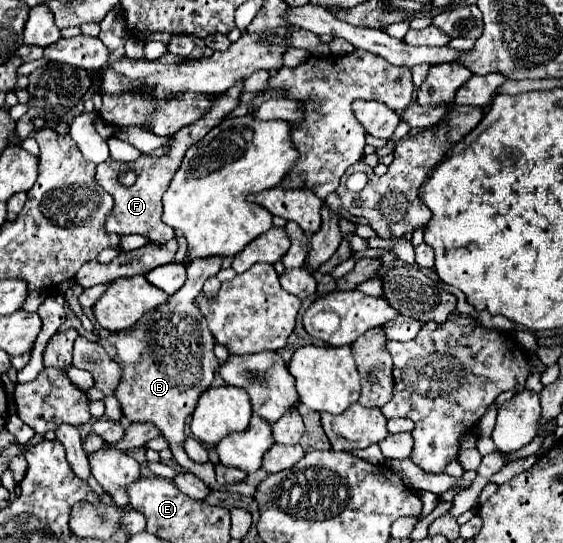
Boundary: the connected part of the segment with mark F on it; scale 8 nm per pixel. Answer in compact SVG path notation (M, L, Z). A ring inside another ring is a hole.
M244 82L242 84L234 84L234 88L228 88L226 92L218 94L216 98L212 98L212 108L210 112L206 112L206 116L202 116L202 120L190 124L190 128L182 128L178 130L176 134L170 136L166 148L168 152L164 156L150 156L150 154L142 154L140 158L136 158L134 162L116 162L112 158L104 160L102 164L96 166L96 184L102 186L112 198L114 198L114 208L110 210L110 214L106 216L106 232L112 232L112 234L140 234L140 236L146 236L150 242L154 244L164 244L168 240L174 238L174 228L166 226L162 222L162 194L166 192L174 172L178 172L180 168L180 162L186 154L186 150L196 144L198 140L202 140L210 128L214 128L218 122L222 122L232 110L238 108L240 104L240 96L242 96L242 90L244 90ZM122 172L136 172L136 182L132 186L124 186L120 184L120 174Z

